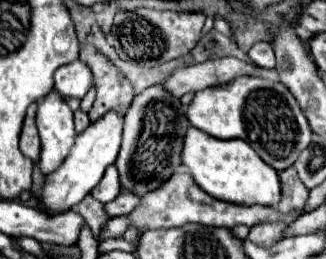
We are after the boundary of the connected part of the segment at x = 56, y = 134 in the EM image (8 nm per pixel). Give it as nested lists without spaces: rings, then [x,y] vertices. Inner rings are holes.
[[[50,91],[38,103],[36,125],[42,139],[42,155],[38,165],[40,171],[48,175],[62,165],[76,139],[72,109],[68,107],[66,99],[60,97],[60,93]]]

